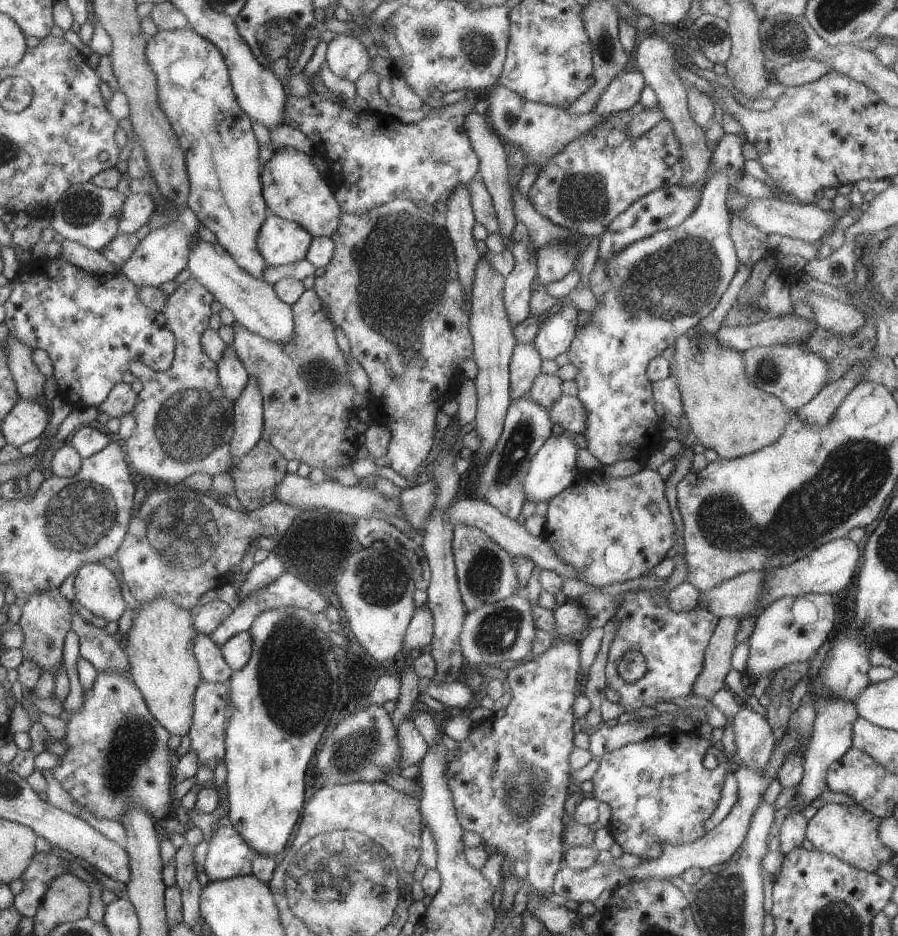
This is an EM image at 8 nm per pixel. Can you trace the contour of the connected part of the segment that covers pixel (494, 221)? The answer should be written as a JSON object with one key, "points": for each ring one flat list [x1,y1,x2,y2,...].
{"points":[[476,176,469,182,469,191,471,194,471,205,475,214,475,222,482,224,488,234,500,232,496,209,493,205,492,197,483,183,483,180]]}

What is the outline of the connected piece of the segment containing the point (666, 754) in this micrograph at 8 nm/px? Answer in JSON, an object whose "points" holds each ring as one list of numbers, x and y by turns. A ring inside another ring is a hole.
{"points":[[666,730,601,756,598,770,591,779,591,795,610,805,612,814,608,829,623,852,655,859,666,843,685,845,706,834,704,821,714,814,727,772,735,768,735,760,726,759,719,745,704,739,697,731],[710,753,720,758,713,770,706,769,702,763]]}

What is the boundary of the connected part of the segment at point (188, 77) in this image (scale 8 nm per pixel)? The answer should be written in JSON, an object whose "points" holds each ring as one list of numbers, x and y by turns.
{"points":[[194,29,159,30,148,38,146,60,157,78,160,108,168,117,183,150,189,176,190,192,187,207,194,211,201,224,209,228,238,266,255,279,263,279,268,264,258,250,257,238,266,217,263,184,261,183,258,146,250,118,239,105,223,54,213,43]]}

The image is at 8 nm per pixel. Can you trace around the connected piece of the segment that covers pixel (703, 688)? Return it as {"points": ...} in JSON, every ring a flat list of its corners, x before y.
{"points":[[738,617,719,619,705,652,702,672,692,685,691,694,697,700,710,700,718,690,727,688,724,680,732,669,731,656,737,645,735,636,739,622]]}

